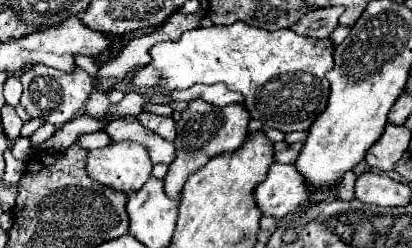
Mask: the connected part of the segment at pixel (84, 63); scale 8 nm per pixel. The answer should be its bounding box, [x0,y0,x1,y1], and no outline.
[75,55,99,80]

